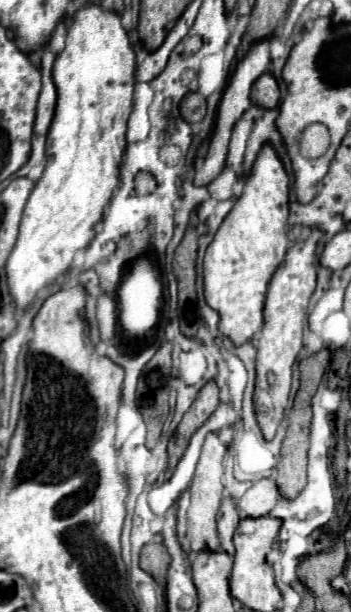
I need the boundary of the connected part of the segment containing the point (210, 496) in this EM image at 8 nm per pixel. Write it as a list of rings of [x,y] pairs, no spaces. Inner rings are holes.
[[[209,434],[203,444],[203,452],[195,470],[195,478],[191,484],[191,506],[187,510],[187,542],[191,552],[199,550],[217,550],[219,548],[219,538],[217,538],[217,510],[221,506],[221,492],[223,492],[223,456],[225,456],[225,446],[219,442],[217,434]]]

